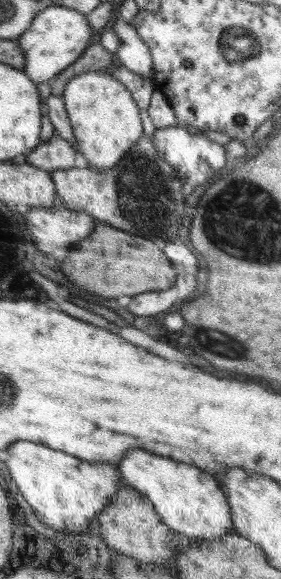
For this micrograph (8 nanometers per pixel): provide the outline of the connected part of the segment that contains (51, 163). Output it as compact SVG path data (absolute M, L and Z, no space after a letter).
M54 132L46 142L40 142L34 150L27 154L30 165L50 171L74 167L76 151L69 142Z

